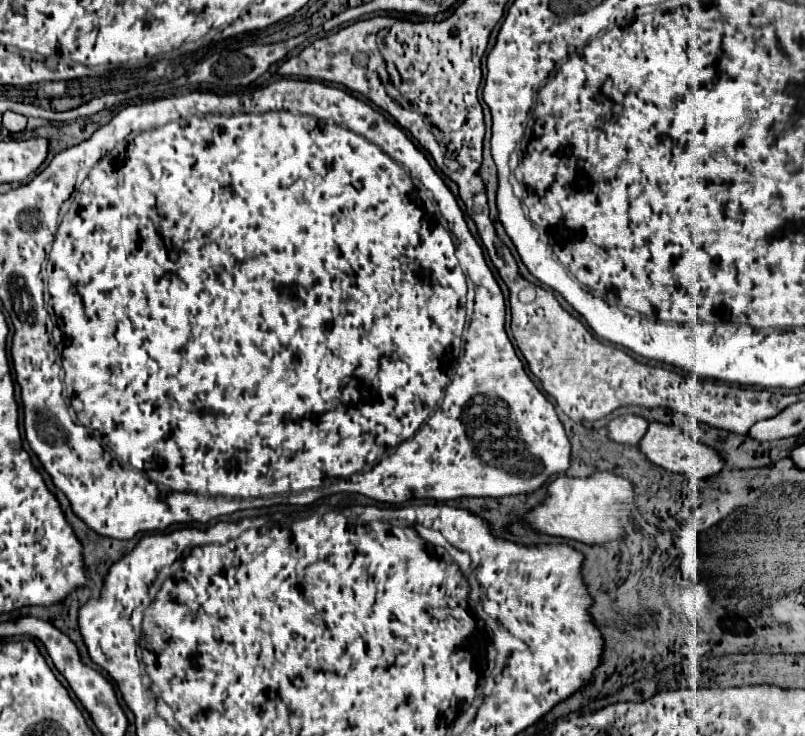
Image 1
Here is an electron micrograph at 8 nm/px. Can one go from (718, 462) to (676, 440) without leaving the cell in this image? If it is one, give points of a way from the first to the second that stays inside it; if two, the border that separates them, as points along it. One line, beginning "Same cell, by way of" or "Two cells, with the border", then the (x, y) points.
Same cell, by way of (698, 450)

